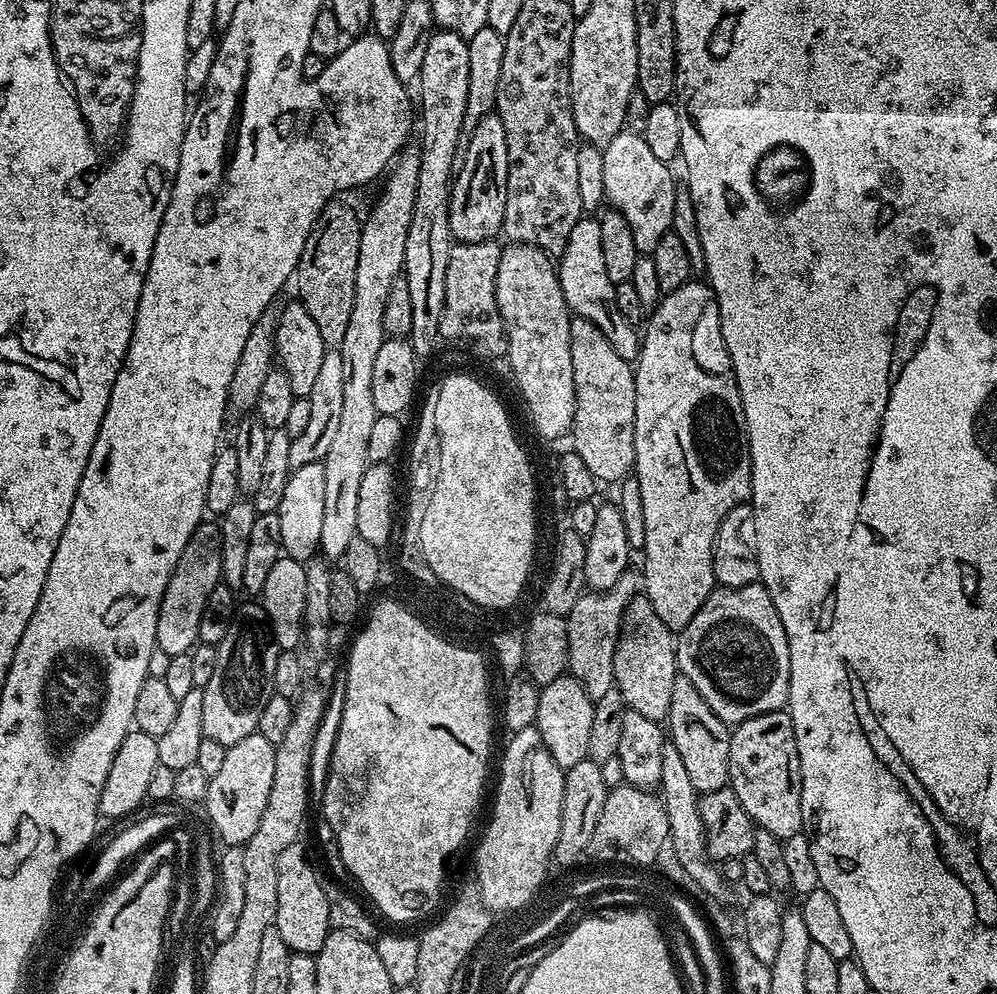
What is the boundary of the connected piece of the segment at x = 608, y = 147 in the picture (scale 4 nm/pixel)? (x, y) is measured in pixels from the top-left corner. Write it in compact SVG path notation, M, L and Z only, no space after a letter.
M638 132L618 133L609 144L603 145L602 171L606 190L604 199L615 211L626 218L630 232L634 234L637 253L650 254L662 242L665 234L672 231L677 177L672 177L669 165L658 158L646 146Z

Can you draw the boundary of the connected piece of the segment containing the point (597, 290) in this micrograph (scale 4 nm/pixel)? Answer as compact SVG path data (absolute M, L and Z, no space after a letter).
M581 218L574 230L570 230L566 250L558 257L558 271L569 313L586 322L594 322L594 326L598 326L602 334L606 334L606 342L614 346L614 351L622 359L639 361L642 336L637 325L625 320L622 310L618 310L616 285L610 282L610 274L606 274L606 262L602 259L599 219Z

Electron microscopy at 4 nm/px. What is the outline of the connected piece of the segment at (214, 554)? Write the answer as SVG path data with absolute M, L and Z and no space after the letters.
M201 522L194 530L190 542L186 542L186 550L182 550L182 558L178 558L178 566L172 571L172 577L166 586L166 594L162 594L156 647L171 657L189 655L196 647L200 638L198 626L202 623L202 610L206 610L206 598L210 598L210 590L214 590L214 586L222 580L220 526L216 522L208 523Z

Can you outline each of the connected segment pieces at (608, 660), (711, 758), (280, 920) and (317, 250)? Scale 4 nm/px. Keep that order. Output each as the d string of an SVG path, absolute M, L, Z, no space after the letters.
M632 574L624 577L605 592L589 591L580 597L566 619L568 621L568 666L567 671L590 693L593 701L602 698L606 690L616 683L614 678L614 650L620 637L620 619L638 592L638 580Z
M677 675L674 682L674 694L670 697L666 732L670 737L670 743L678 750L683 764L686 765L690 782L694 782L694 790L698 794L729 787L728 763L730 762L730 738L732 737L729 725L724 724L722 718L718 718L718 714L714 714L714 710L710 710L710 706L706 706L706 698L702 698L702 694L698 694L698 690L694 690L694 682L690 682L690 678L682 675Z
M303 843L286 846L278 858L278 914L275 924L290 951L315 954L322 950L330 935L329 907L319 886L321 873L308 861Z
M337 198L331 201L326 207L320 211L318 218L314 222L314 226L310 230L310 234L306 238L306 246L300 255L300 261L294 273L294 285L300 291L298 296L299 303L306 306L306 310L310 314L310 318L314 318L315 324L318 325L318 334L322 334L325 345L338 346L342 342L342 338L346 338L346 329L350 326L350 314L354 310L354 278L358 275L358 246L360 245L360 229L362 227L361 217L356 217L356 212L348 204L343 204L343 199Z

